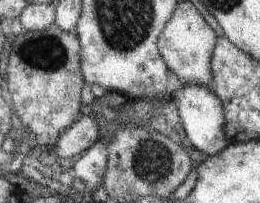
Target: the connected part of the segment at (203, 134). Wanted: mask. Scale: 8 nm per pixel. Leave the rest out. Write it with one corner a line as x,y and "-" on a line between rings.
183,84
183,87
174,92
170,98
176,102
183,131
188,136
190,143
200,153
204,153
207,158
212,158
220,154
226,147
229,147
231,142
225,133
224,107
213,92
210,92
206,87

